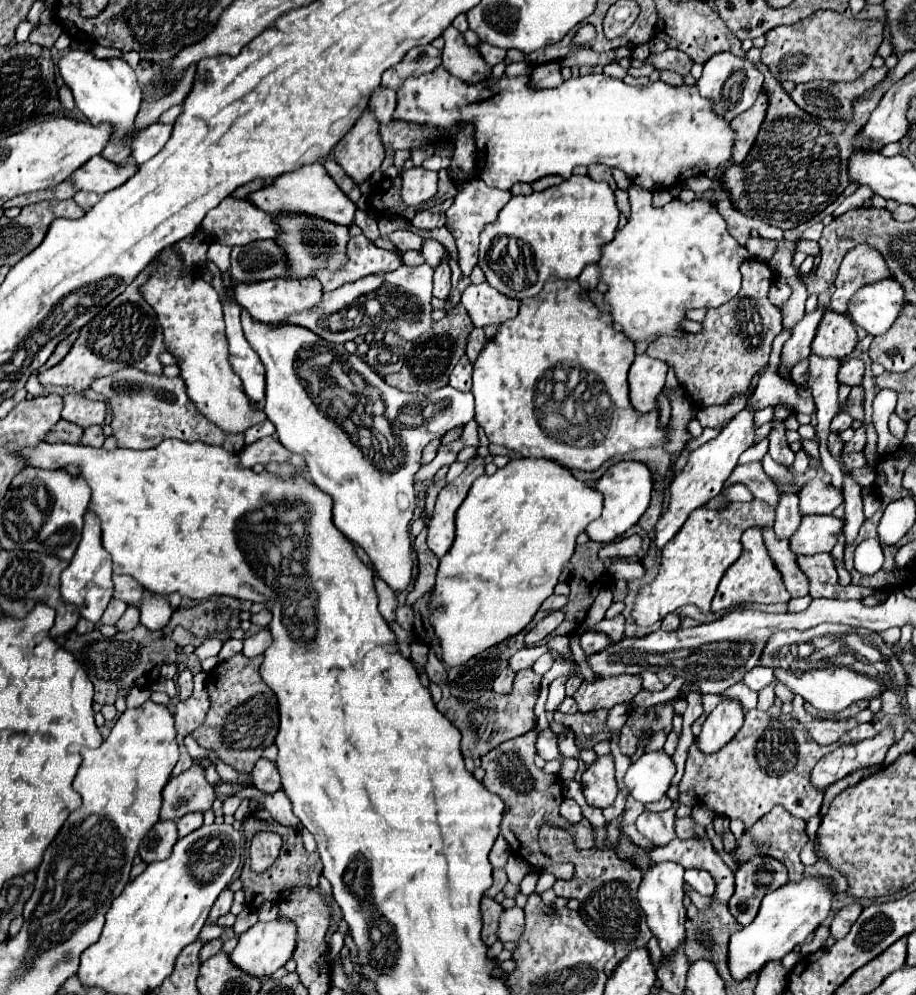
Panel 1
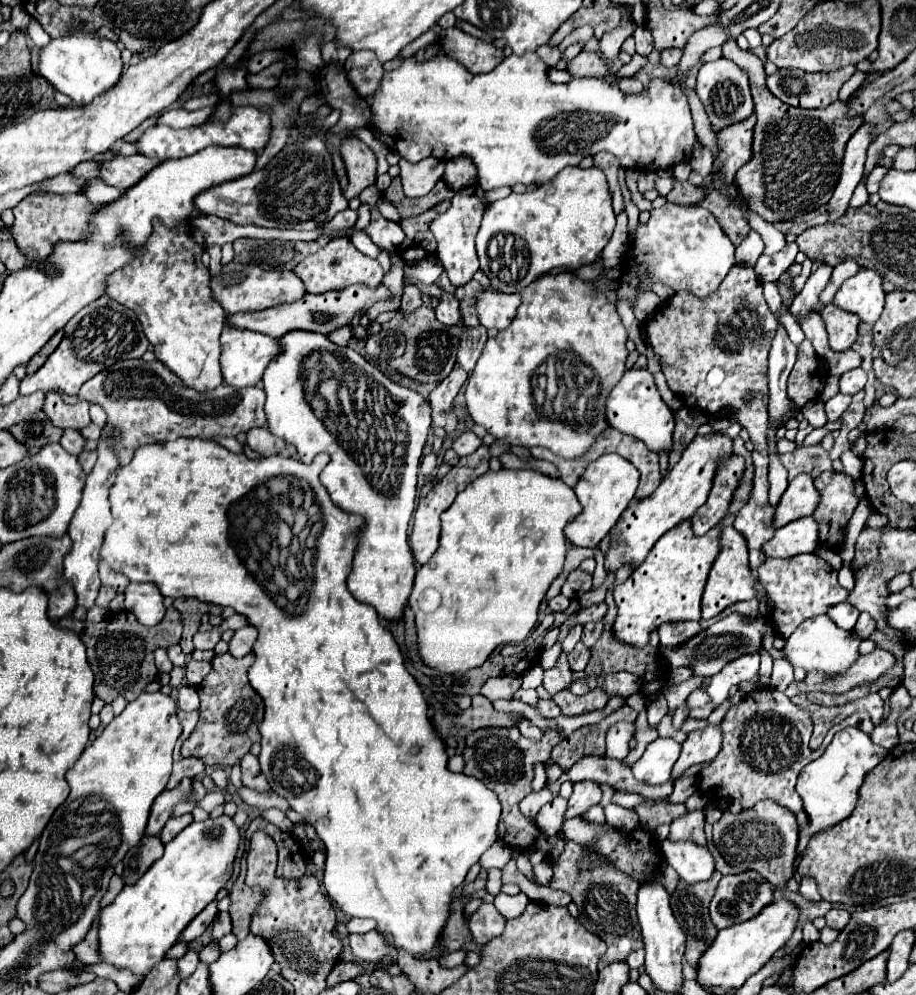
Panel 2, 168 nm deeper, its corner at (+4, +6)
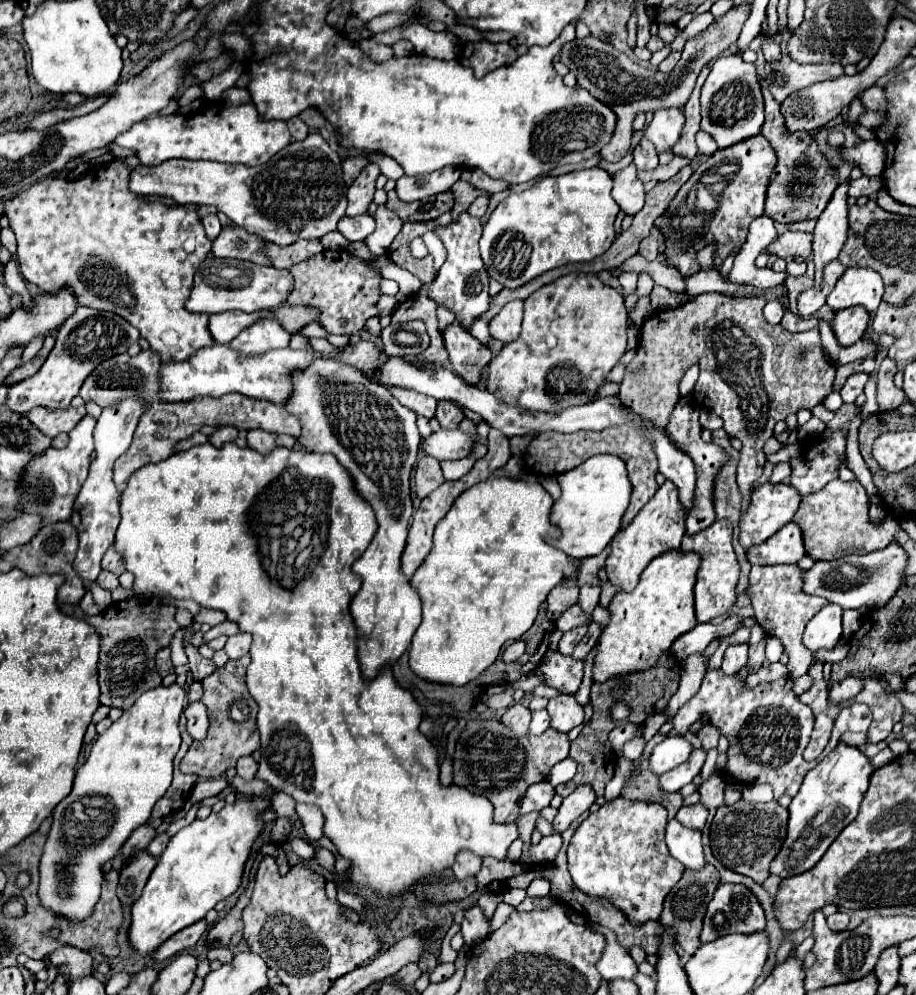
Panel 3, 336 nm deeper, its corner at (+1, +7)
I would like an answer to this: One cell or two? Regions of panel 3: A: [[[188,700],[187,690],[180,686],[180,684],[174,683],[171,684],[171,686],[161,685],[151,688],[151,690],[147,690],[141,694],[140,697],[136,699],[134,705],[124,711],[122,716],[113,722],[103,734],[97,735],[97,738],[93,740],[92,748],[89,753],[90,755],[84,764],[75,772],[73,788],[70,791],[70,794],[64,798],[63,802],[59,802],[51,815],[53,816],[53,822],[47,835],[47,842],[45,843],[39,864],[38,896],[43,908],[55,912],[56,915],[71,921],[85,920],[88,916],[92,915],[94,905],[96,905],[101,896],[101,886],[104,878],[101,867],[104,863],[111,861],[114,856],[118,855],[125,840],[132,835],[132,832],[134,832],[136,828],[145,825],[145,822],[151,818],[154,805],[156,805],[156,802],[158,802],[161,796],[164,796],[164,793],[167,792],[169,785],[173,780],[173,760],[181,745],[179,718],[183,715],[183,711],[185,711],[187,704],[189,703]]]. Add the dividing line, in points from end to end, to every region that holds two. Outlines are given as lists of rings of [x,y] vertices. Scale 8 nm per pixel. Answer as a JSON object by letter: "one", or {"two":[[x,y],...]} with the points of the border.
{"A":"one"}

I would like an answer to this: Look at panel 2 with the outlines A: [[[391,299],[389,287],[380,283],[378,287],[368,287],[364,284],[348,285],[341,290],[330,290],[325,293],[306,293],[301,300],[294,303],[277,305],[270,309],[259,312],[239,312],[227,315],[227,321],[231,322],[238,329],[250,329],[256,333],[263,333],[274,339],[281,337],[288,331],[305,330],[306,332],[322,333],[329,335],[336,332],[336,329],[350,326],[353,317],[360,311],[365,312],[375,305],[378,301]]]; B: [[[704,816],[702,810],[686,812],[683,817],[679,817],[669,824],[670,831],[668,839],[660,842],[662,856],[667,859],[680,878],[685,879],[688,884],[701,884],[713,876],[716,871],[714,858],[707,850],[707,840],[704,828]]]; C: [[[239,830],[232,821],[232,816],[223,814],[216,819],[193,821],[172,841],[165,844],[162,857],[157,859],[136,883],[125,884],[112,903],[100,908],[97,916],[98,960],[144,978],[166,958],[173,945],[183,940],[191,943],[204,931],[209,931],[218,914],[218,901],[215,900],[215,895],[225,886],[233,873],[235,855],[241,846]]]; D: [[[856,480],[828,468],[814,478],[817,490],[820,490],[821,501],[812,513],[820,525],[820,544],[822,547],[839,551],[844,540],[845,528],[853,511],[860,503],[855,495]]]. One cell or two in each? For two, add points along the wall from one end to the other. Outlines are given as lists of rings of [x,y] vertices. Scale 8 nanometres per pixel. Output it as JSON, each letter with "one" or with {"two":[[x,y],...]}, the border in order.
{"A":"one","B":{"two":[[667,840],[691,840],[706,848]]},"C":{"two":[[214,900],[188,923],[178,937],[178,941]]},"D":"one"}

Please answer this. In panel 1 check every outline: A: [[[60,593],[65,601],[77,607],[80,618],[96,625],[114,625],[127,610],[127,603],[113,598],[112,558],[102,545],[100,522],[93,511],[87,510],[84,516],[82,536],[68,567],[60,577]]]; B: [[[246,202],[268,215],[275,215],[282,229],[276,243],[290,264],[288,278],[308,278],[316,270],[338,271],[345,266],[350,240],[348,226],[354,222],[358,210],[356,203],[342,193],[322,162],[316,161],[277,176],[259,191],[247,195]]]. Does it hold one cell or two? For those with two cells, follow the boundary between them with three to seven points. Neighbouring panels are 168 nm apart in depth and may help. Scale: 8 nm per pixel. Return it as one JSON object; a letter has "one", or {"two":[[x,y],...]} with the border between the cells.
{"A":{"two":[[112,598],[108,601],[100,616],[100,623]]},"B":{"two":[[275,216],[279,214],[309,214],[347,226]]}}

